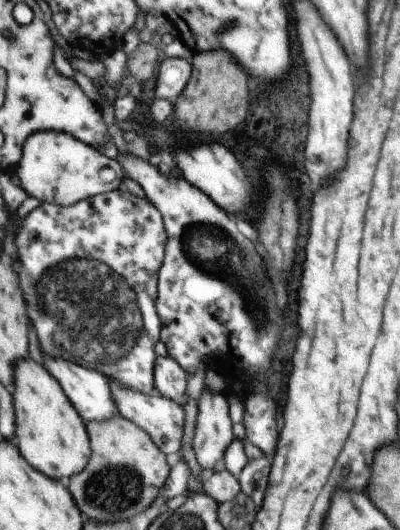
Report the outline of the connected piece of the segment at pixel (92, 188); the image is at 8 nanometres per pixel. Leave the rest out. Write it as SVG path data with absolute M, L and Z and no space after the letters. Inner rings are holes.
M45 130L31 134L24 147L23 160L17 167L23 190L38 200L71 207L87 198L117 191L127 174L117 159L108 158L96 147L77 139L75 135L61 130ZM112 168L115 179L106 182L102 170Z

